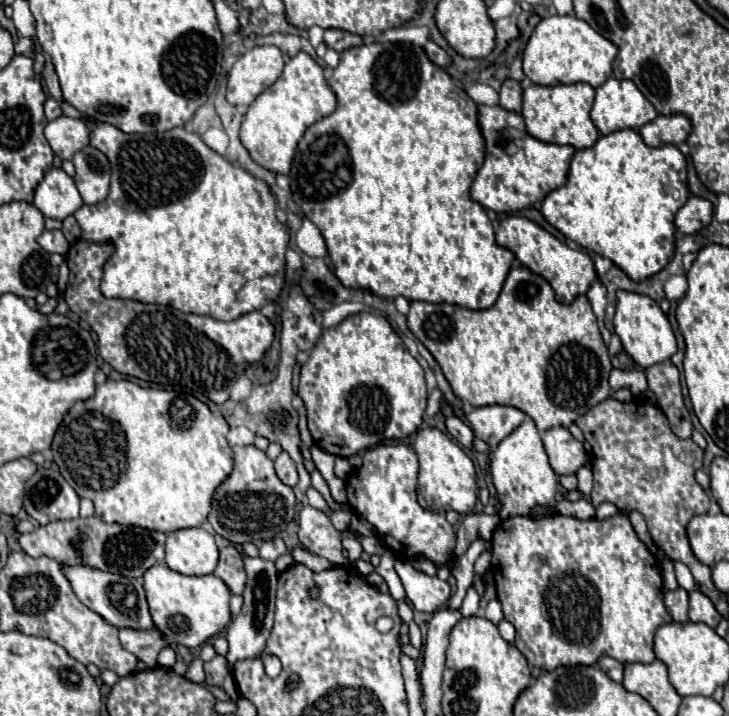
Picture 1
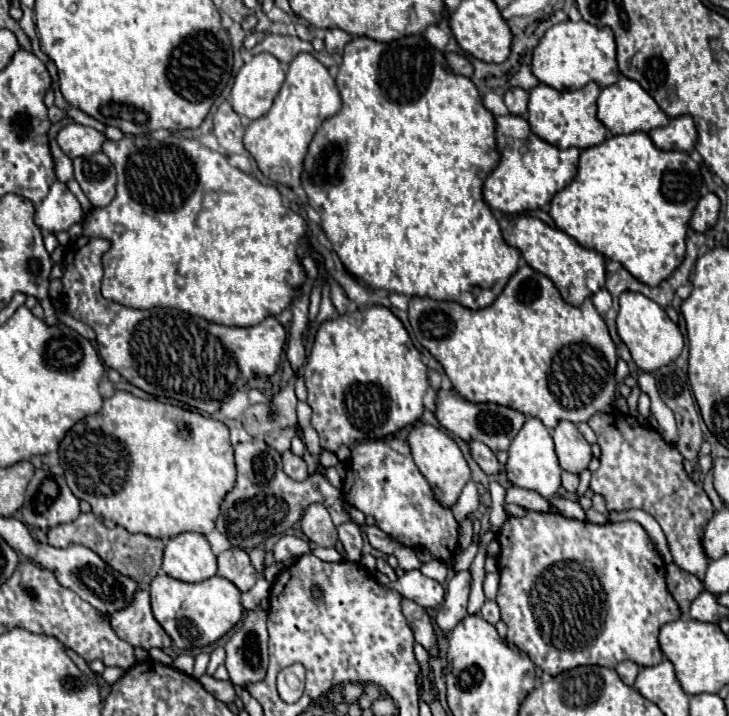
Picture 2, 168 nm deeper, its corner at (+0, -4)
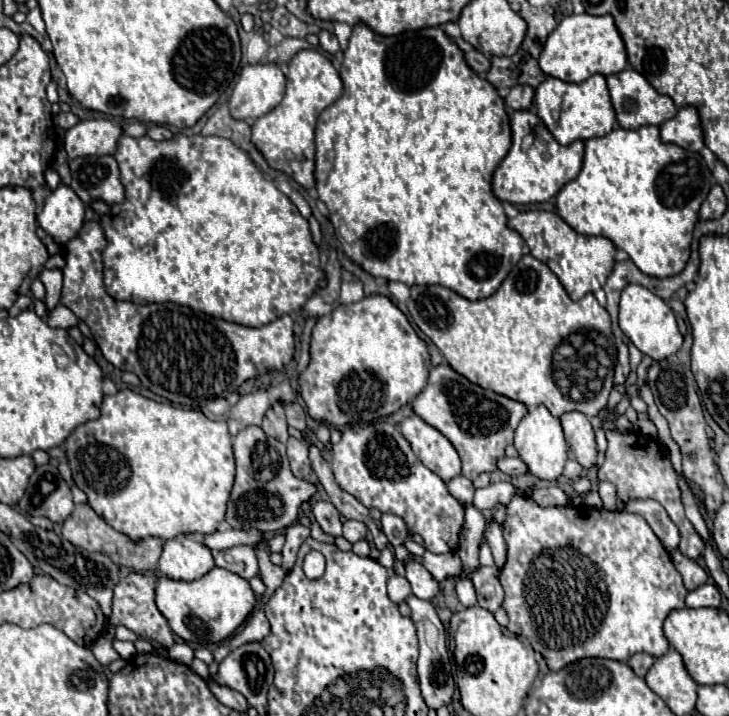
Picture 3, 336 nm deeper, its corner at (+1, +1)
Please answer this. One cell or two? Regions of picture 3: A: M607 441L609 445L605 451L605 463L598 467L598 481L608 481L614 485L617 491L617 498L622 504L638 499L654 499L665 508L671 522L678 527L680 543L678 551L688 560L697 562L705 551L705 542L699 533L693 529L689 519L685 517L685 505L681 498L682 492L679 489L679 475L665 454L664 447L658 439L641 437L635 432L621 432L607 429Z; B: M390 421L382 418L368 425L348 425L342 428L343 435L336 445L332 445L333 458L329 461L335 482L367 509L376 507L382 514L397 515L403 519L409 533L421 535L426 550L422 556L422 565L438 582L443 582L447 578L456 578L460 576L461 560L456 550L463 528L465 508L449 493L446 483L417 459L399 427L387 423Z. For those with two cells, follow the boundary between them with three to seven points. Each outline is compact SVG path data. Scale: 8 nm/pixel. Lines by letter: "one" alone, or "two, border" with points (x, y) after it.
A: one
B: two, border (426, 550), (436, 553), (455, 552)

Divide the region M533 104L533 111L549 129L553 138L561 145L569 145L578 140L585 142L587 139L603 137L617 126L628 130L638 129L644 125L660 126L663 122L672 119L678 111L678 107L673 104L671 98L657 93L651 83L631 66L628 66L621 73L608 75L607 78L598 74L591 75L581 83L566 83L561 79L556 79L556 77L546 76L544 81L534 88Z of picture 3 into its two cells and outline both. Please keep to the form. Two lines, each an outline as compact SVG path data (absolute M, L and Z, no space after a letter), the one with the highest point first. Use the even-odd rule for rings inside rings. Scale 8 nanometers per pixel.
M631 66L621 73L608 75L606 85L610 93L611 104L615 108L616 124L623 129L638 129L644 125L660 126L677 114L678 107L673 104L671 98L657 93L651 83Z
M591 75L581 83L566 83L556 77L546 76L544 81L534 88L533 104L533 111L561 145L603 137L617 127L615 108L611 104L606 77L603 75Z

